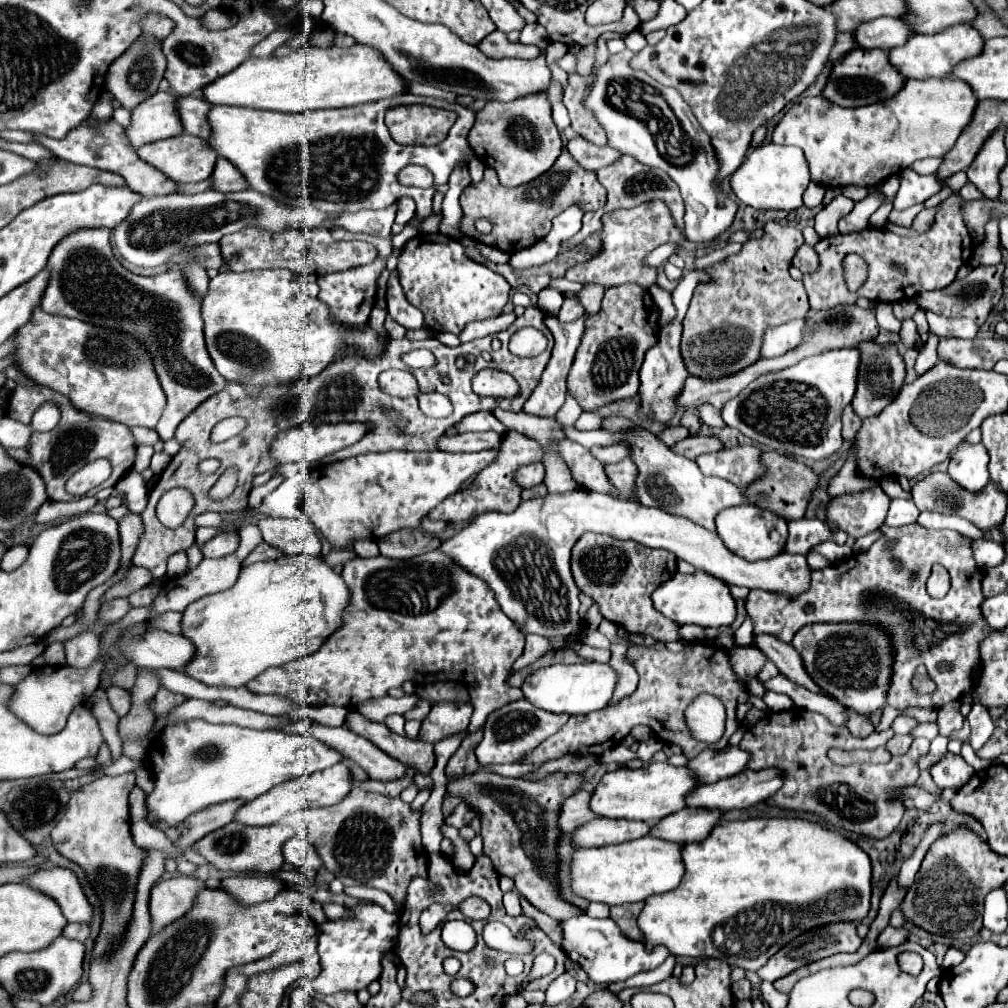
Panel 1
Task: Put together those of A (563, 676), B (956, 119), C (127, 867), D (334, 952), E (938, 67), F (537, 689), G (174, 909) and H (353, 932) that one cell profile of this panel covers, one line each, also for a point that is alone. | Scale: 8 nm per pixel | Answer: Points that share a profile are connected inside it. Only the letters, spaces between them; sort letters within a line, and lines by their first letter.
A F
B
C
D H
E
G

